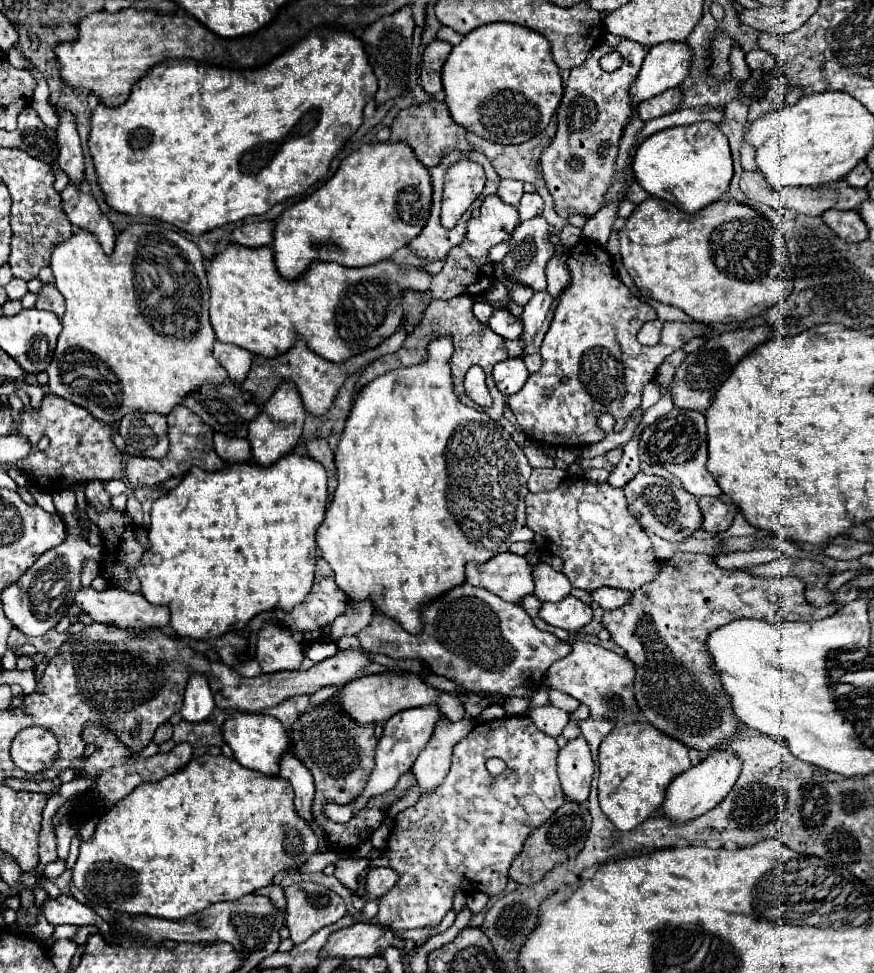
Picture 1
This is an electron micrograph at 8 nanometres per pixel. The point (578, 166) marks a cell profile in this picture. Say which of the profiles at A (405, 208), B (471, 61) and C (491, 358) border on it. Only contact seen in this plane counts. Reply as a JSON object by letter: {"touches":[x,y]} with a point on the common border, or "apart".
{"A":"apart","B":{"touches":[560,100]},"C":"apart"}

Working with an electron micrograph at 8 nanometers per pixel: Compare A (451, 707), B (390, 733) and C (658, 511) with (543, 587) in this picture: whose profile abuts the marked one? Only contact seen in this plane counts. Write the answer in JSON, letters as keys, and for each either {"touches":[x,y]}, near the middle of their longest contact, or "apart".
{"A":"apart","B":"apart","C":"apart"}

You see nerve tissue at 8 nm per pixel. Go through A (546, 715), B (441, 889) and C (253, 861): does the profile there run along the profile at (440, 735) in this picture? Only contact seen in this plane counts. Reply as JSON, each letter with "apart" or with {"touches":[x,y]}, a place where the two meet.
{"A":"apart","B":{"touches":[450,762]},"C":"apart"}

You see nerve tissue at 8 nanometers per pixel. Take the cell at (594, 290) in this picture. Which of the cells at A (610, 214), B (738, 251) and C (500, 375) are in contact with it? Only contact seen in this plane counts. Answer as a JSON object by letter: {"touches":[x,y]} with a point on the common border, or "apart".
{"A":{"touches":[594,241]},"B":{"touches":[699,322]},"C":{"touches":[520,388]}}

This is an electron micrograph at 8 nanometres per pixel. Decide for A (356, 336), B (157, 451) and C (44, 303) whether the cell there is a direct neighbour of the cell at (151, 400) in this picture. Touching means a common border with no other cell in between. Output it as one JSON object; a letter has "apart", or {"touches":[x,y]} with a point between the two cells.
{"A":{"touches":[208,306]},"B":{"touches":[141,412]},"C":{"touches":[64,299]}}

